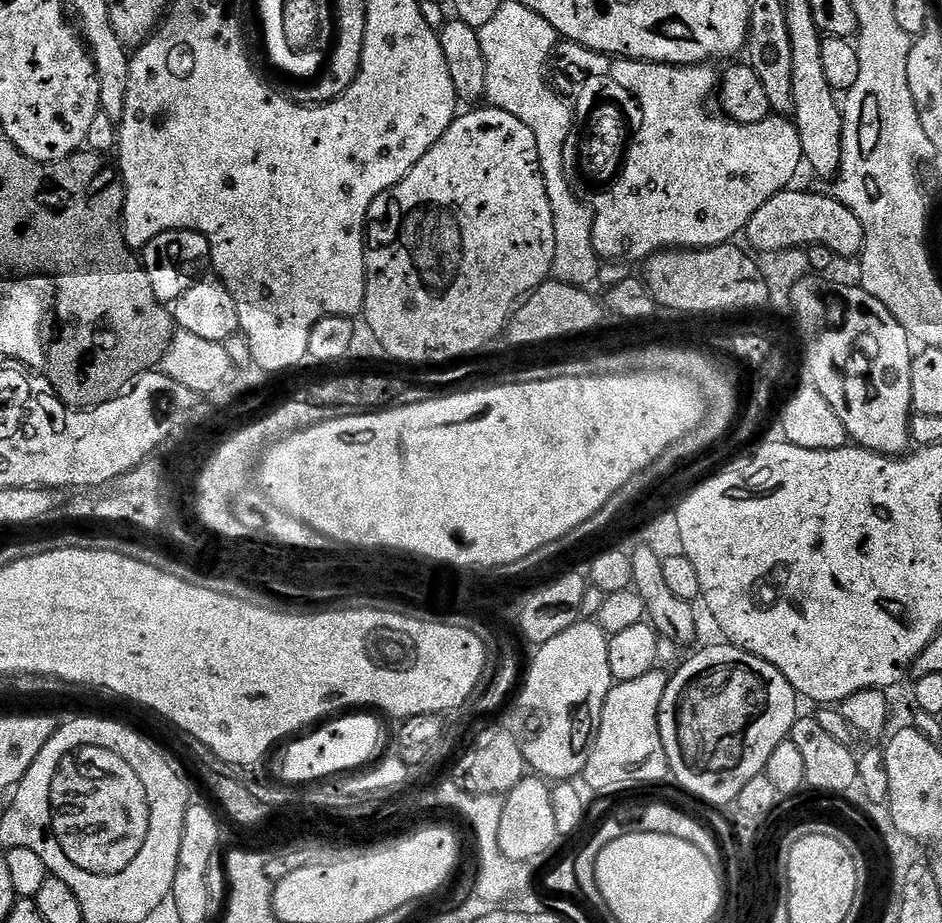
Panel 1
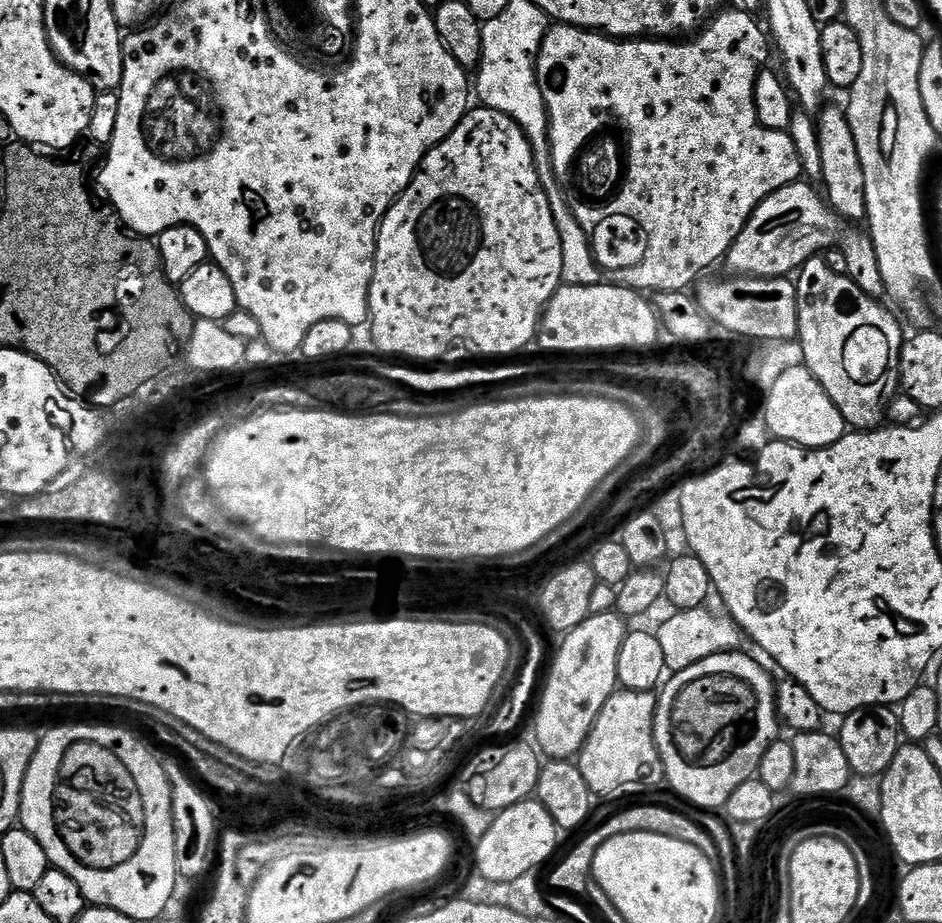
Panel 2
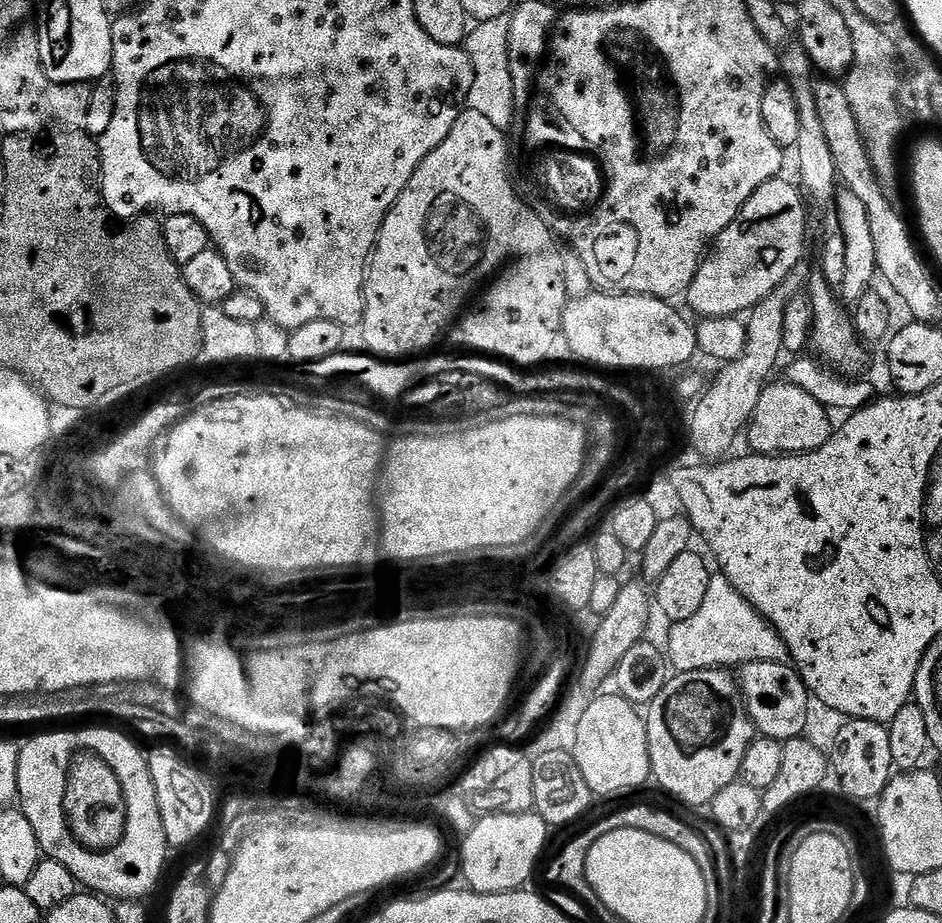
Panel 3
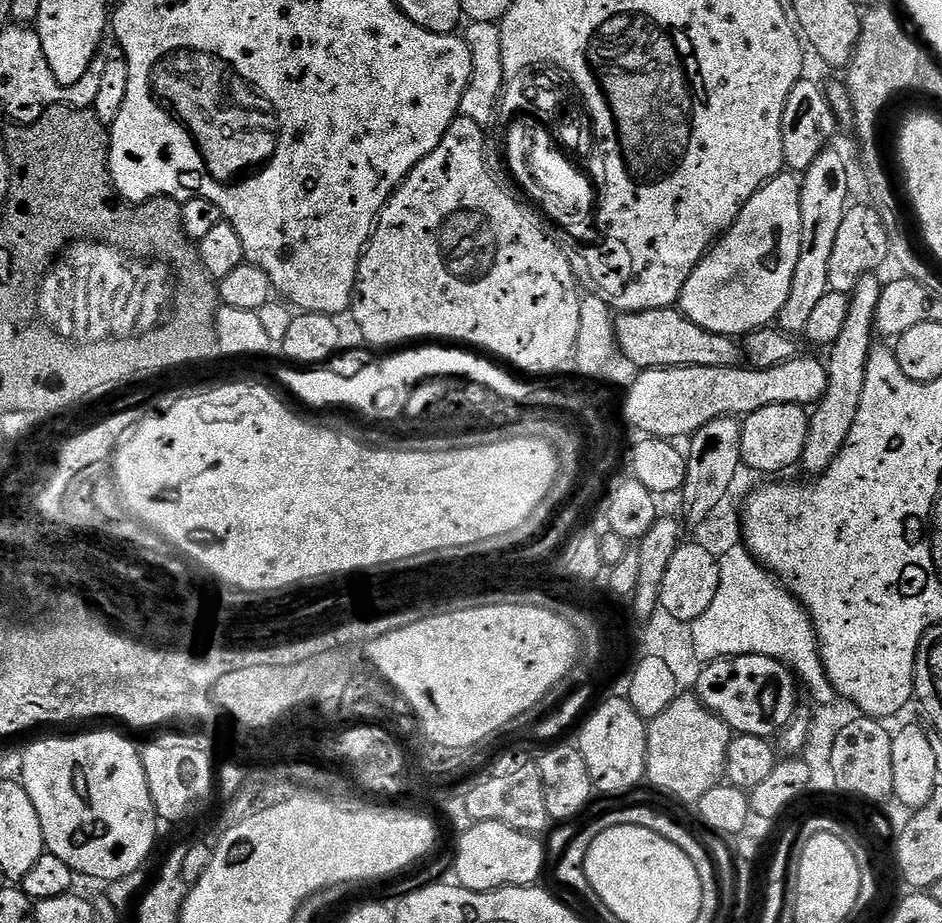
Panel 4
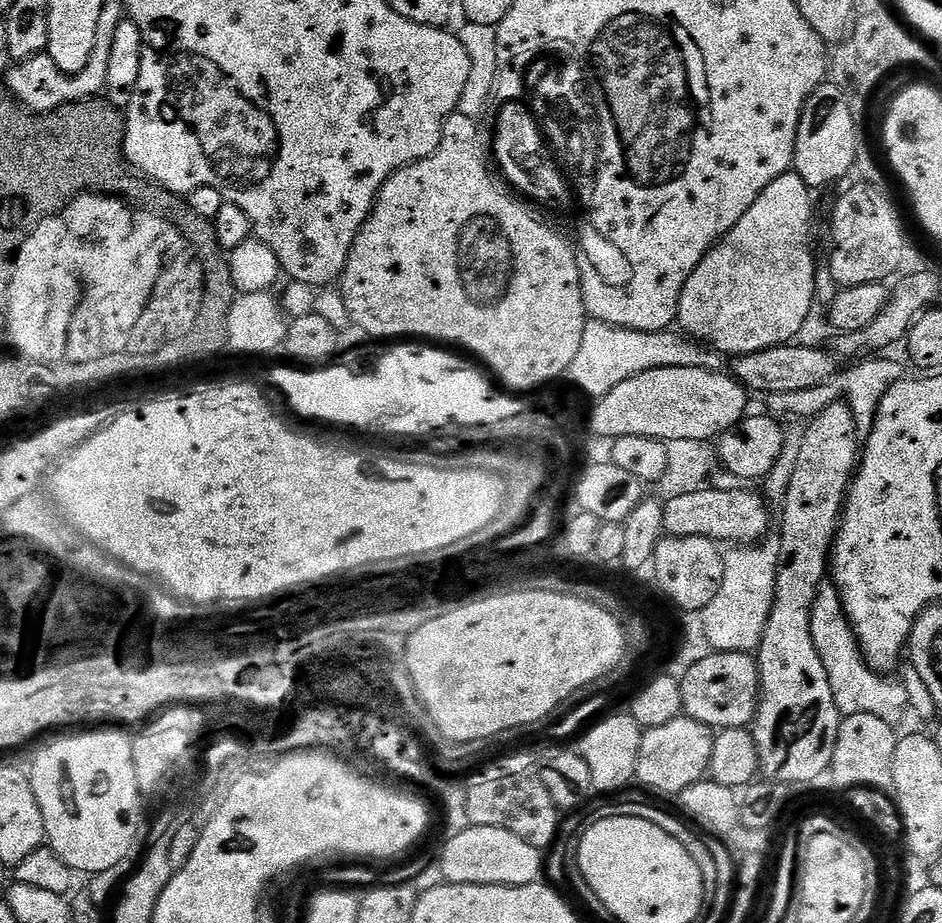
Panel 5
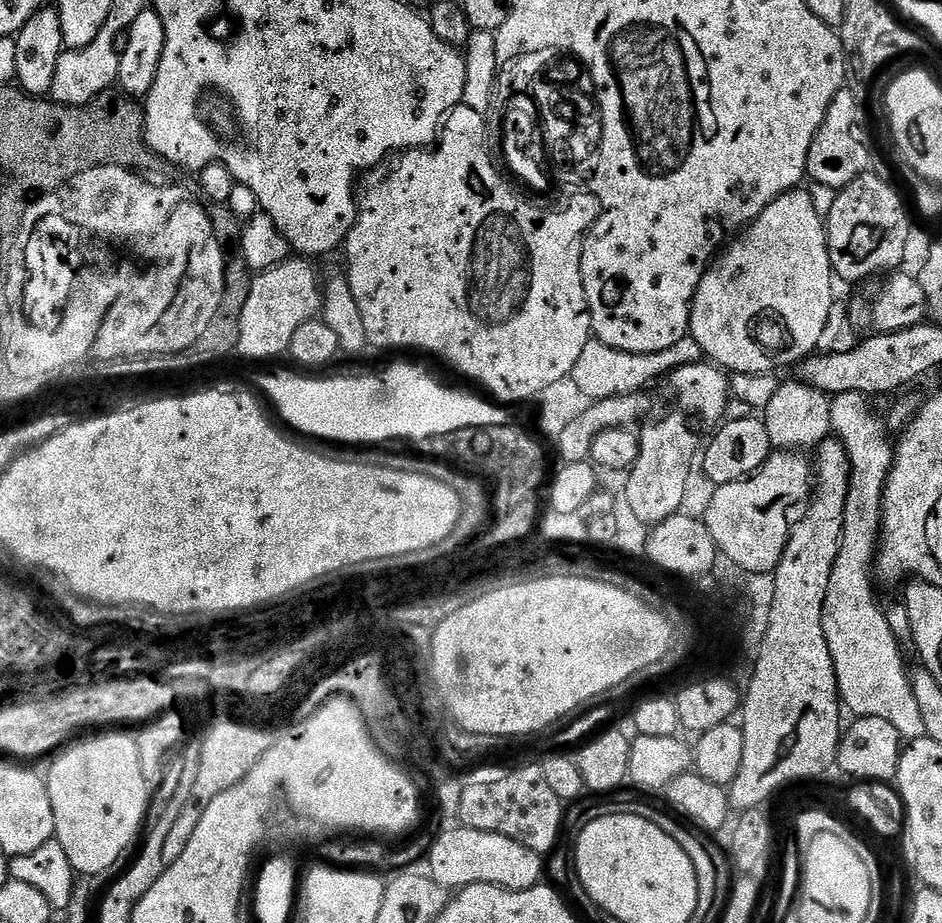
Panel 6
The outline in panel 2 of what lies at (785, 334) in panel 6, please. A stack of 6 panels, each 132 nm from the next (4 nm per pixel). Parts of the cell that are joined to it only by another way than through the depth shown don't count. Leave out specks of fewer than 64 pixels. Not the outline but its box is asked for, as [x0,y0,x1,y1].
[726,182,840,277]

